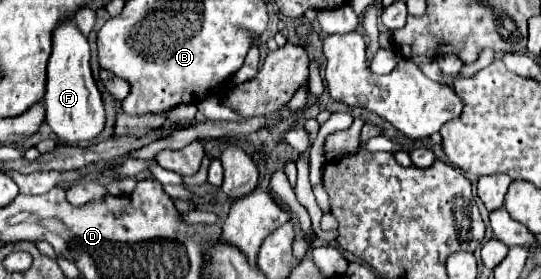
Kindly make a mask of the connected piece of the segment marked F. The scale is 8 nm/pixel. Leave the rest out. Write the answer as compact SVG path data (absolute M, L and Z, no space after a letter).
M73 20L61 24L53 32L53 52L47 66L47 90L45 90L45 122L57 136L59 144L79 144L95 140L105 126L105 106L101 92L93 80L89 66L87 38L77 32Z

